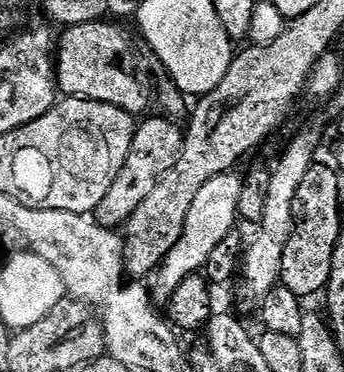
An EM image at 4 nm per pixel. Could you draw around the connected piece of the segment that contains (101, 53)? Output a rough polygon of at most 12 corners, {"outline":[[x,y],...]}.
{"outline":[[105,19],[67,26],[64,97],[149,112],[132,37]]}

